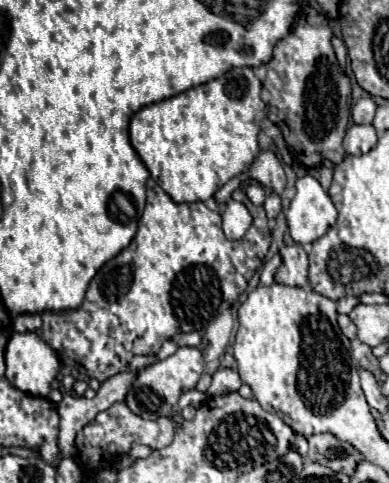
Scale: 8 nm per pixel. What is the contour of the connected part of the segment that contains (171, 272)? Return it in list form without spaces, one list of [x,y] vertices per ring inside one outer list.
[[[148,179],[148,201],[146,201],[144,215],[142,215],[142,219],[140,219],[140,223],[138,223],[138,233],[136,233],[136,237],[130,241],[130,245],[128,245],[124,251],[120,251],[114,259],[110,259],[108,263],[104,263],[104,265],[98,269],[98,273],[94,275],[94,279],[92,279],[90,285],[88,285],[88,291],[86,291],[86,297],[84,297],[82,305],[80,305],[78,309],[68,309],[68,311],[58,311],[58,313],[54,313],[54,311],[44,311],[44,313],[42,313],[40,337],[60,355],[62,361],[72,361],[72,363],[84,367],[86,373],[88,373],[88,377],[96,377],[98,381],[104,381],[106,377],[110,377],[110,375],[126,369],[128,363],[130,363],[130,359],[132,359],[134,355],[156,355],[156,353],[160,351],[162,343],[164,343],[166,339],[170,339],[172,335],[176,335],[176,333],[180,333],[180,331],[186,333],[186,331],[206,329],[206,327],[216,319],[216,315],[220,315],[224,309],[228,309],[228,307],[238,299],[238,295],[246,289],[250,277],[252,277],[252,275],[256,273],[256,269],[264,263],[264,257],[266,257],[268,247],[270,247],[270,241],[272,241],[264,207],[256,207],[256,205],[254,205],[244,193],[240,193],[240,191],[234,191],[232,199],[234,199],[234,201],[240,201],[242,205],[246,205],[246,209],[248,209],[250,215],[252,215],[252,225],[250,225],[250,229],[246,231],[246,239],[238,239],[238,241],[228,241],[228,239],[224,237],[224,231],[222,231],[222,215],[220,215],[220,207],[218,207],[218,203],[216,203],[214,197],[210,197],[208,201],[196,201],[196,203],[174,203],[174,201],[156,185],[154,179]]]

